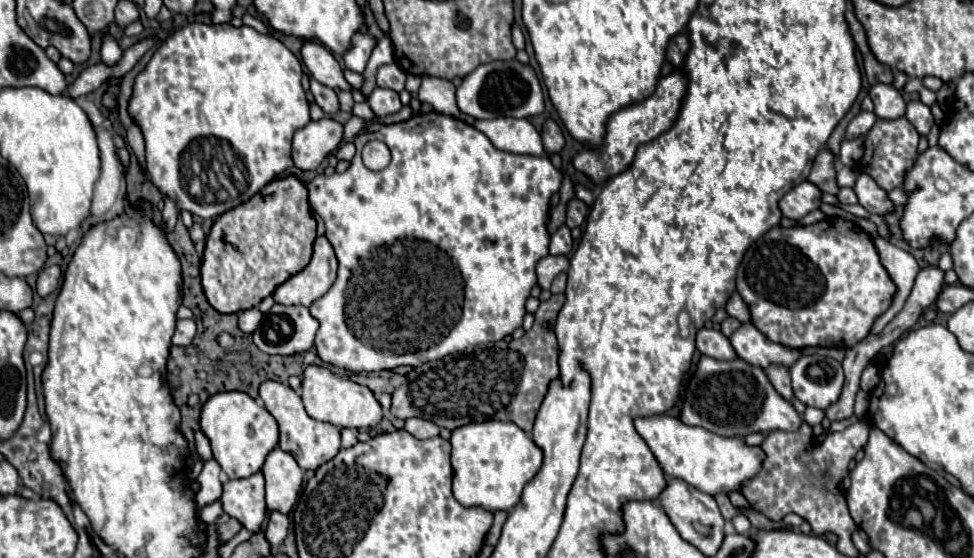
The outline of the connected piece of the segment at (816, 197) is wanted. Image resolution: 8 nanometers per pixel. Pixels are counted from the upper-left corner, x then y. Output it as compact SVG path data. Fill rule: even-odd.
M804 181L790 189L782 199L780 199L780 211L784 217L800 221L804 215L820 207L820 189L812 185L810 181Z

